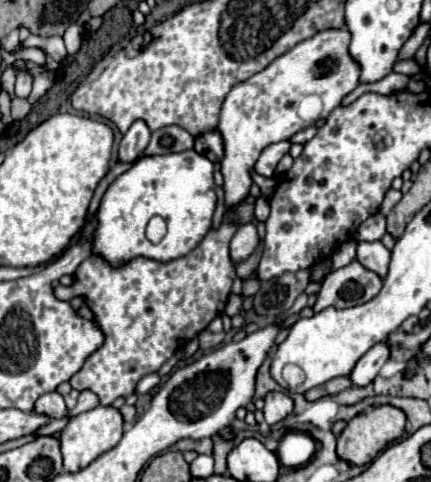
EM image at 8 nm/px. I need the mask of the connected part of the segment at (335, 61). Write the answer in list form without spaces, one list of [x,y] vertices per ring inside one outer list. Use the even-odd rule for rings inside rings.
[[[346,28],[318,32],[318,36],[296,44],[290,52],[274,60],[274,64],[254,74],[250,80],[236,84],[228,92],[218,124],[226,148],[222,160],[226,208],[236,206],[250,192],[250,168],[256,164],[266,146],[288,140],[296,132],[325,119],[336,106],[340,106],[344,96],[360,84],[360,66],[348,52],[350,38],[352,36]],[[310,94],[316,94],[323,104],[319,119],[314,122],[306,122],[298,116],[298,104]]]

